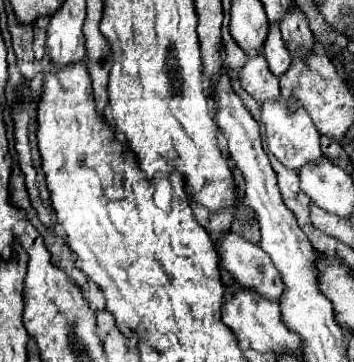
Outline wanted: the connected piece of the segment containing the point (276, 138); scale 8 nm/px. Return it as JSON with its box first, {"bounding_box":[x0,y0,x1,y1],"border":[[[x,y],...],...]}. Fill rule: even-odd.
{"bounding_box":[261,99,321,173],"border":[[[277,99],[271,103],[263,105],[263,115],[261,115],[265,127],[267,127],[267,145],[269,151],[291,171],[299,173],[305,165],[315,165],[319,163],[321,149],[319,149],[319,133],[317,129],[313,129],[309,115],[305,113],[305,109],[297,109],[297,111],[289,111],[287,101],[285,99]]]}

